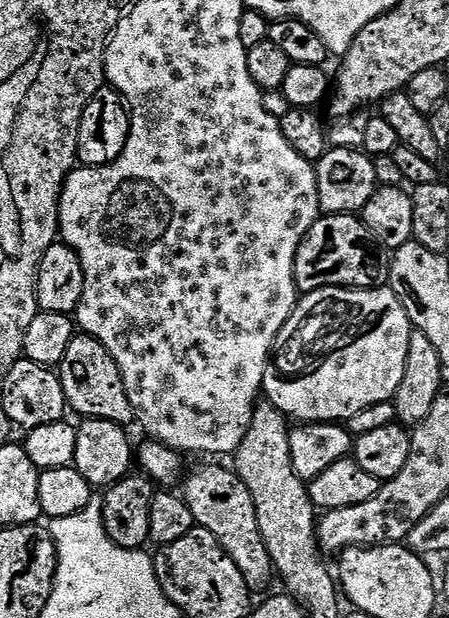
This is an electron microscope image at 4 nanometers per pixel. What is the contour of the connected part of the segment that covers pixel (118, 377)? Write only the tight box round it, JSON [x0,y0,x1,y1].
[58,336,133,427]

